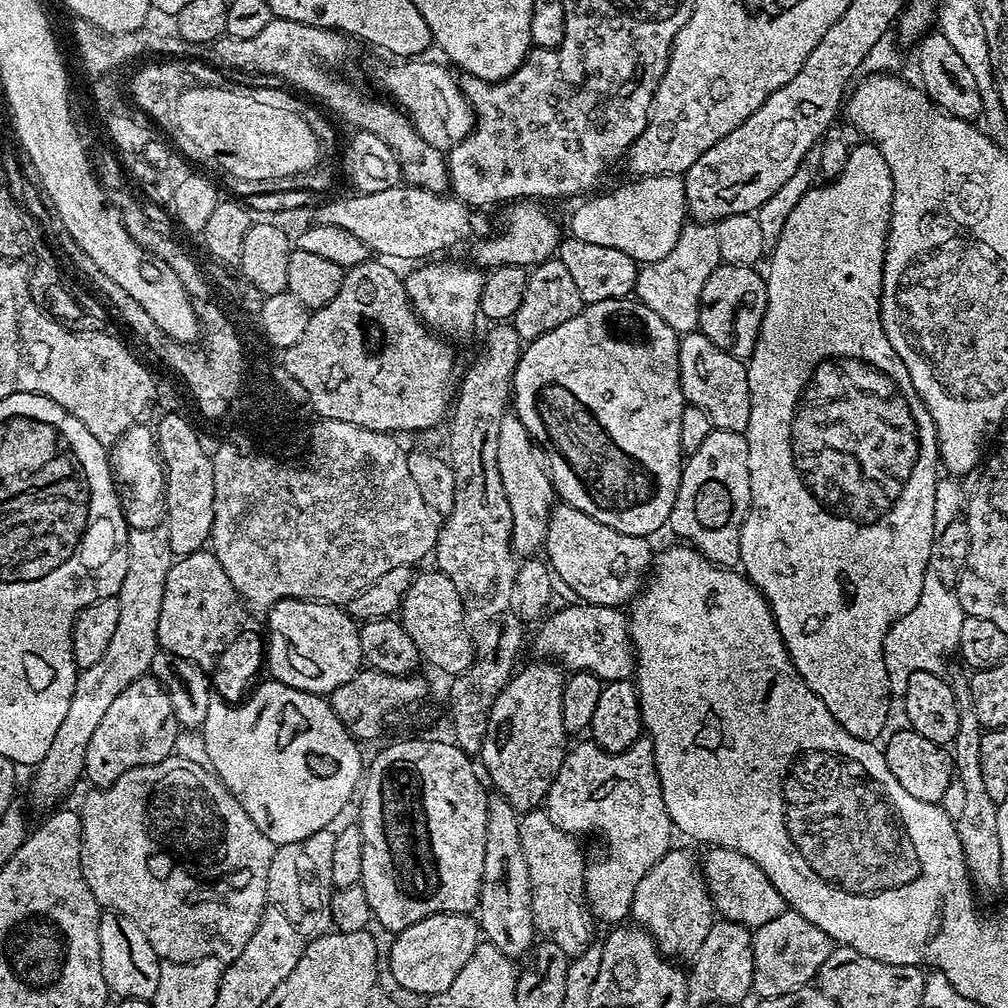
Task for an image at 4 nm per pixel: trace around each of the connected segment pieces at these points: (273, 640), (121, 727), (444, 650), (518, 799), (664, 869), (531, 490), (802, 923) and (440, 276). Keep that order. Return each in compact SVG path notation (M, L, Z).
M283 600L267 609L266 616L268 616L268 624L266 620L266 668L272 671L269 672L271 679L282 682L294 690L313 692L316 696L327 697L334 690L338 690L338 686L342 686L342 682L350 682L350 678L354 678L354 674L361 671L360 630L357 621L353 620L343 607L334 604L319 604L317 600Z
M151 674L138 678L130 682L118 698L114 698L102 722L98 722L90 738L90 746L86 746L84 776L92 788L109 788L122 778L122 774L126 774L126 770L150 766L173 755L177 751L176 739L180 735L182 729L164 687Z
M431 571L421 576L419 573L413 579L400 604L398 619L427 663L429 660L438 671L448 672L449 677L461 676L474 659L472 637L468 635L464 622L464 603L446 574Z
M536 662L540 664L532 664L529 668L524 668L515 673L512 679L509 680L508 685L500 691L498 698L494 698L494 706L490 710L490 718L488 719L488 725L486 726L486 734L484 735L484 741L480 747L478 753L479 763L482 765L484 763L484 768L488 771L488 776L492 779L492 784L499 795L506 798L506 802L510 802L510 806L518 813L531 812L533 810L539 809L541 805L547 801L548 791L550 786L554 782L554 774L558 774L558 766L562 766L564 761L564 754L566 749L570 744L570 734L564 728L564 723L562 722L562 690L564 689L564 682L566 679L565 673L562 671L559 664L555 662Z
M679 846L669 848L663 858L640 875L630 911L636 919L633 921L647 931L661 956L685 962L695 958L714 922L712 897L698 869L698 856Z
M505 414L502 418L502 426L498 426L498 474L502 474L502 490L506 490L506 502L510 502L510 514L512 515L512 551L540 552L544 547L544 539L547 536L549 512L554 507L554 491L552 481L549 479L548 470L542 456L536 453L532 445L533 433L521 422L515 414Z
M785 910L778 918L770 918L752 932L754 950L754 978L752 992L759 999L774 998L778 994L790 994L811 985L822 970L822 962L830 958L834 942L826 930L818 930L814 922L806 922L802 914Z
M424 262L413 270L409 276L403 277L404 289L412 303L412 309L427 328L431 328L437 334L453 338L459 332L468 332L476 324L476 318L481 315L480 299L484 286L485 273L479 267L468 264L432 264L436 262Z

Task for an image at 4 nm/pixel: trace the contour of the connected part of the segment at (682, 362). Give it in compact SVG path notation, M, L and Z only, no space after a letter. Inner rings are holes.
M699 330L685 332L678 346L680 385L685 401L700 408L712 420L713 429L721 432L747 433L750 422L750 382L745 361L726 354Z

